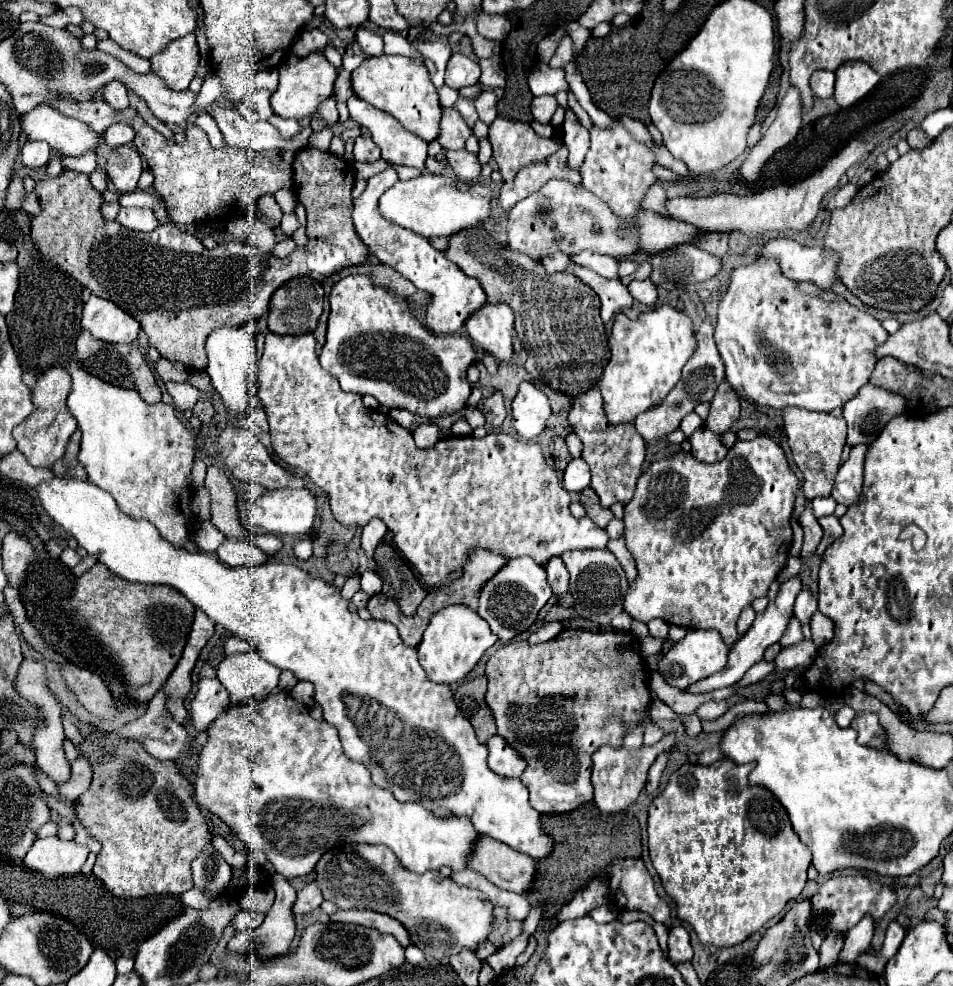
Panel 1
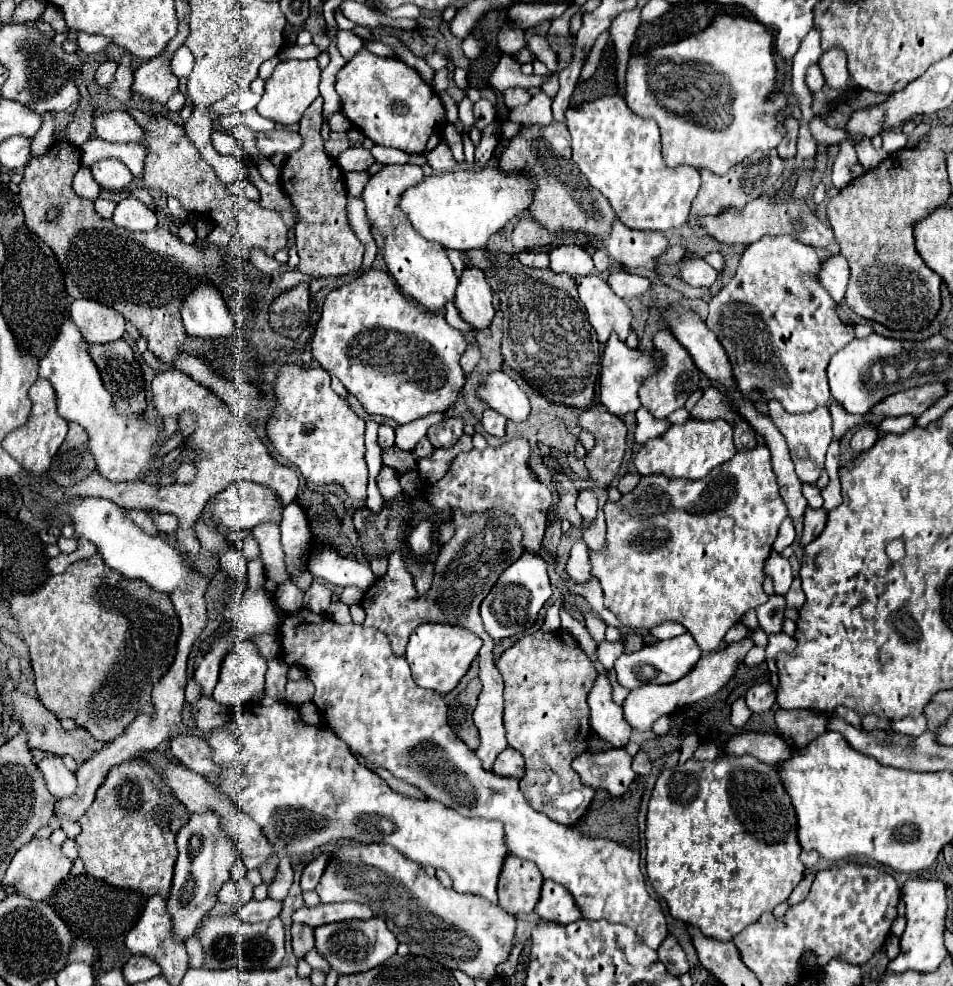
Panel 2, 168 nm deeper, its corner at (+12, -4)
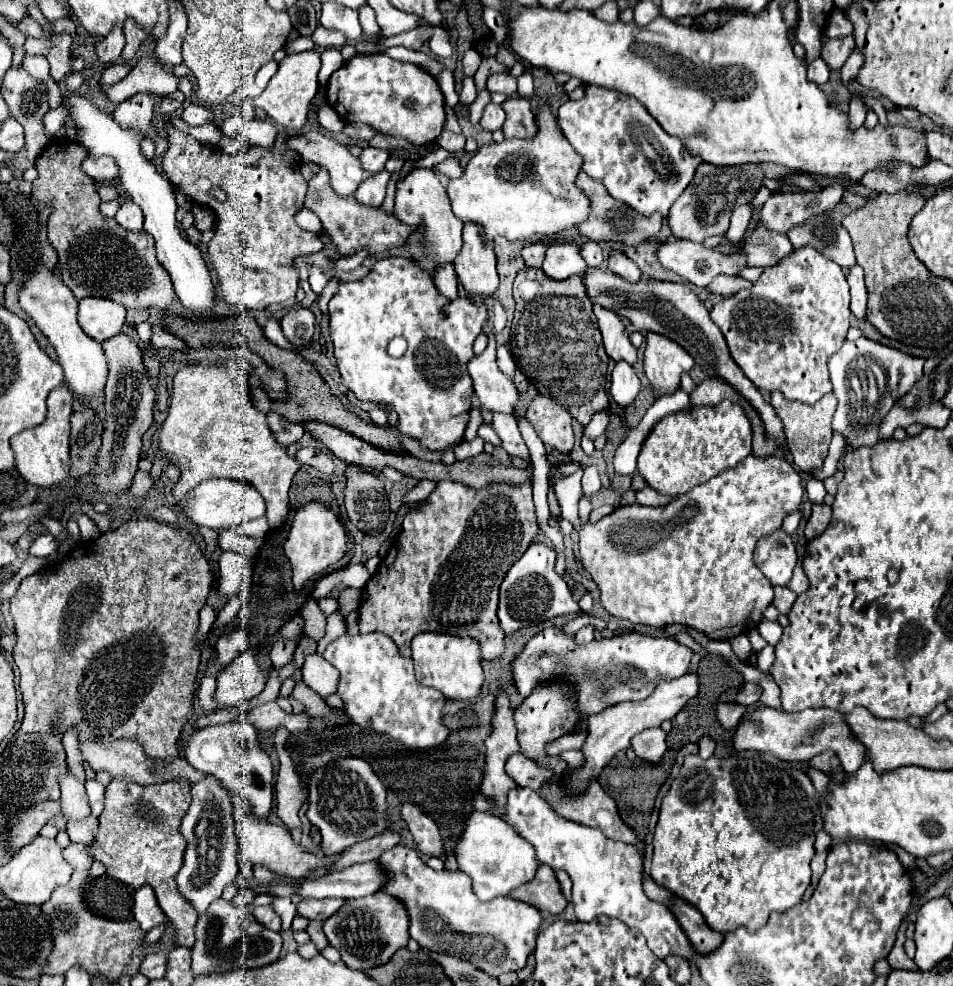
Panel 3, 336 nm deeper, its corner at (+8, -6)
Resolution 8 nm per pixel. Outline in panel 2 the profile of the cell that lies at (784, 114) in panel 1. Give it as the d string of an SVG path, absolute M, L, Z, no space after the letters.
M770 150L770 152L756 152L748 160L732 166L730 172L724 176L708 174L708 170L702 170L700 174L702 174L702 186L696 200L692 202L690 218L686 222L690 228L700 228L702 226L700 218L704 216L718 216L720 212L726 212L726 208L740 208L758 196L772 194L780 184L780 178L784 174L784 164L778 152Z

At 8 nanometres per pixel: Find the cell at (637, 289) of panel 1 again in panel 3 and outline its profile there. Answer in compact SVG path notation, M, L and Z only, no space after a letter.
M614 252L614 254L610 256L608 268L610 268L616 276L620 276L620 278L624 278L624 280L628 280L628 282L638 282L638 280L640 280L640 270L638 270L638 266L636 266L628 256L624 256L624 254L620 254L620 252Z

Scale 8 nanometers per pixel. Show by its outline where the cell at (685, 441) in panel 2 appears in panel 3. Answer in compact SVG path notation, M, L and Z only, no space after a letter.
M720 402L714 408L690 406L654 426L642 444L638 470L650 488L660 494L680 496L744 460L750 454L750 442L750 422L736 402Z

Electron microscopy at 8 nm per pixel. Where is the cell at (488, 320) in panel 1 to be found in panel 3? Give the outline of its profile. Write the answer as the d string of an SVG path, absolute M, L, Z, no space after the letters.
M466 226L462 238L464 246L460 250L460 258L454 262L458 280L470 298L486 300L498 288L498 272L492 246L484 242L480 226Z

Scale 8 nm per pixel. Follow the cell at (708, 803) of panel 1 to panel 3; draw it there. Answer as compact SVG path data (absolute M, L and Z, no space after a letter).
M746 750L746 752L738 752L736 756L730 758L708 758L702 760L700 756L686 756L684 764L680 768L680 774L674 778L668 794L662 800L662 808L660 808L660 818L656 824L656 832L654 832L654 856L652 856L652 880L670 890L672 894L676 894L676 898L682 898L684 902L692 904L706 920L706 924L714 930L714 932L732 932L740 926L748 928L748 930L758 930L766 924L770 912L784 912L792 906L796 906L802 898L802 894L806 892L806 888L810 886L810 860L814 856L814 840L818 830L822 828L822 818L820 818L820 808L818 808L818 792L812 786L810 778L790 766L784 760L778 760L776 756L768 754L768 752L758 752L758 750Z

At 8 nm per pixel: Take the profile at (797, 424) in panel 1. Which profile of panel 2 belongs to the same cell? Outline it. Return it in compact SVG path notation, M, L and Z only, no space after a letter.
M770 400L768 402L768 414L788 442L790 456L792 456L792 462L796 466L798 478L804 484L816 484L816 480L820 478L820 472L824 470L826 450L832 442L832 418L830 418L828 406L814 408L812 412L806 412L806 414L790 414L790 412L784 412L784 408L778 400Z

